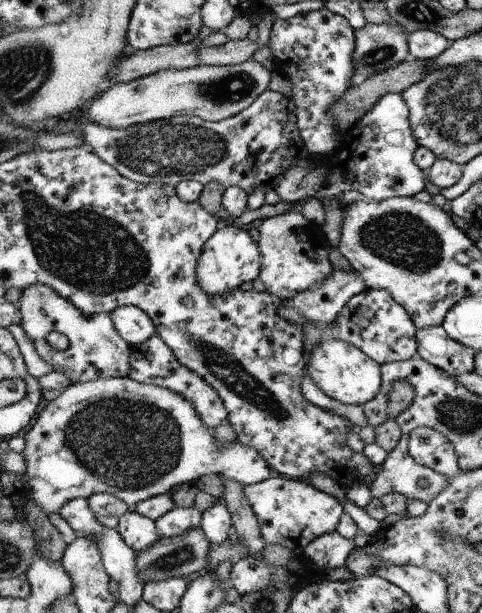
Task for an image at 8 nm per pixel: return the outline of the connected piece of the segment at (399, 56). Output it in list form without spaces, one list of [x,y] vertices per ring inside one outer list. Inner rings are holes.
[[[395,22],[367,23],[363,28],[354,29],[353,34],[356,71],[353,72],[351,87],[359,86],[370,76],[401,64],[410,53],[405,38],[407,34]]]

